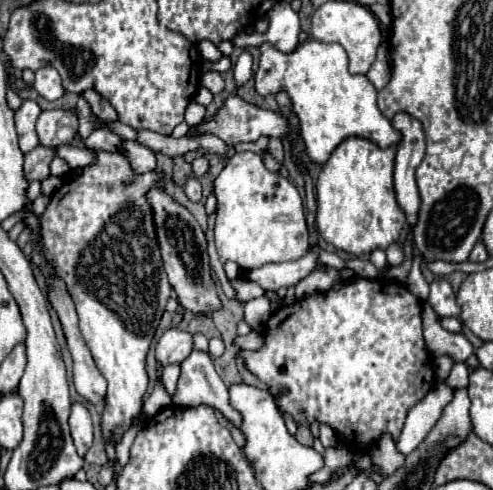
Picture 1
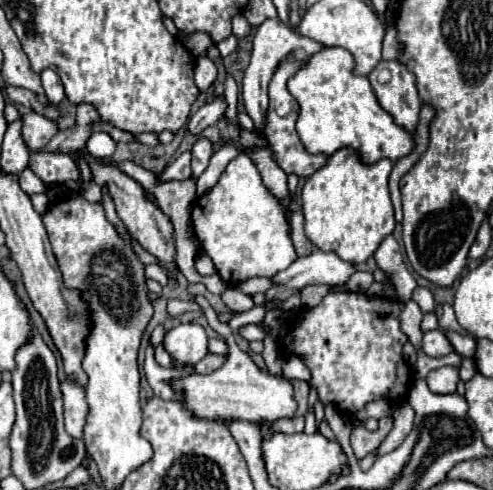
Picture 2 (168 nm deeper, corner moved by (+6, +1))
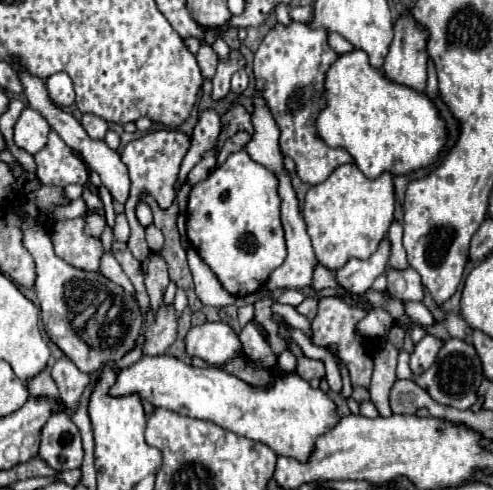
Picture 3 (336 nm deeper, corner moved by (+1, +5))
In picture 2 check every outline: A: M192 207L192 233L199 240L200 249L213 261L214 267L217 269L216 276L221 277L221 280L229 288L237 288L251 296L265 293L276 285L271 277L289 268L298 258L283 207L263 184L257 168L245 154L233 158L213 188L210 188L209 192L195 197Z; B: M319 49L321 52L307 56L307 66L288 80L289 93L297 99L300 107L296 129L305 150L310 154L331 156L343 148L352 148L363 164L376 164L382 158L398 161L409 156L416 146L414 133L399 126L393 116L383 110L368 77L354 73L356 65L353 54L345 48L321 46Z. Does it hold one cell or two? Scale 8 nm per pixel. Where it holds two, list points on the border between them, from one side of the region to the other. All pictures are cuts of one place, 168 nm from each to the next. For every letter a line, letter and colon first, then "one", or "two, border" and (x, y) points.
A: two, border (270, 278), (268, 276), (256, 276), (246, 279), (235, 287)
B: one

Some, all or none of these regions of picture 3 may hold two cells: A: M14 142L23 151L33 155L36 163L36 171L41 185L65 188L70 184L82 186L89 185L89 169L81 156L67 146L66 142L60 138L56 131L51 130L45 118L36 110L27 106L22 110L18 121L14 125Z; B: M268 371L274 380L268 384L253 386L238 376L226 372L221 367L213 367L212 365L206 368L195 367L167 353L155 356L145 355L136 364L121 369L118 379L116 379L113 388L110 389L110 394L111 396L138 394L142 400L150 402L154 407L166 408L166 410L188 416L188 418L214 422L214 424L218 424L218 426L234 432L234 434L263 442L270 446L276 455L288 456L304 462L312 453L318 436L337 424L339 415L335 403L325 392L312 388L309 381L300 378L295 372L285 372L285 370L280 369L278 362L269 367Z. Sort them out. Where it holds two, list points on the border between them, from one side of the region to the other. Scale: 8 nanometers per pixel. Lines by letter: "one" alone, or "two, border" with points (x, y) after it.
A: two, border (51, 130), (47, 135), (46, 142), (33, 155)
B: one

